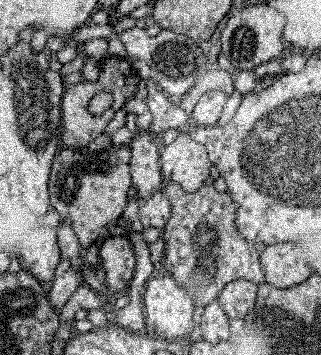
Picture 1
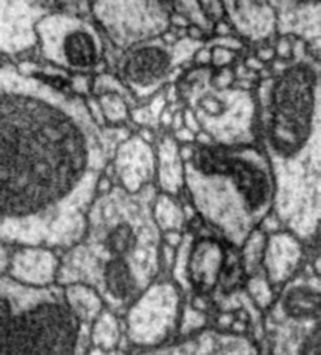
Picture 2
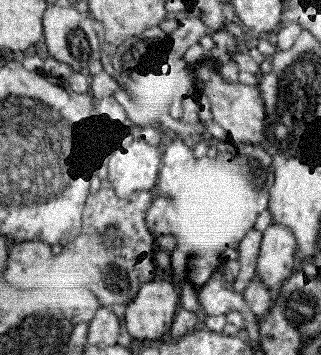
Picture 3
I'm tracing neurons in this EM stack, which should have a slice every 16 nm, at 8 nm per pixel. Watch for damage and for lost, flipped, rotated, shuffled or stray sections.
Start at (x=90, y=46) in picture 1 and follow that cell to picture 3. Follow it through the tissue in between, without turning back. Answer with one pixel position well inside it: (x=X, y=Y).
(x=224, y=40)

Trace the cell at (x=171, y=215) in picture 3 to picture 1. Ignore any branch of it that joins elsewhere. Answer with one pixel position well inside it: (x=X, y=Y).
(x=156, y=213)

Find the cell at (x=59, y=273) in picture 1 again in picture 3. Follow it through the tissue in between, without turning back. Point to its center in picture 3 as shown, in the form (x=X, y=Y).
(x=257, y=296)

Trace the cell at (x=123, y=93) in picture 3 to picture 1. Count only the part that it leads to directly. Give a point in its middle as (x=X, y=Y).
(x=165, y=116)

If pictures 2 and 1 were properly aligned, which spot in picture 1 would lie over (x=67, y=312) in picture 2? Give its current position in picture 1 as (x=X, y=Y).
(x=254, y=312)

